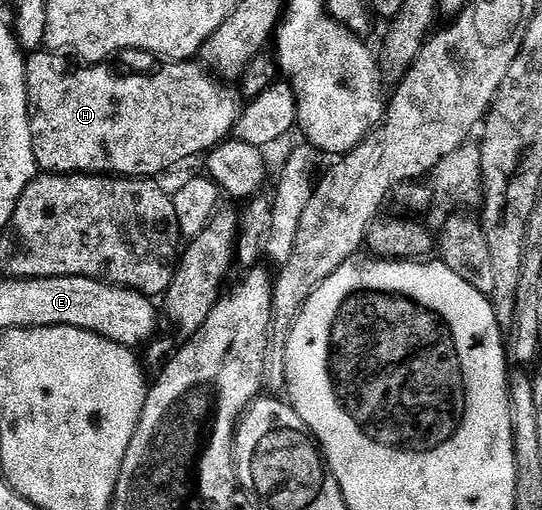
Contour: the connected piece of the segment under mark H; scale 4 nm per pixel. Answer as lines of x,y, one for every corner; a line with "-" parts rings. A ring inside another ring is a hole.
34,50
26,56
32,150
39,169
46,174
158,178
161,172
221,144
242,116
244,100
239,89
229,88
229,83
194,64
198,62
170,62
155,76
117,76
106,68
110,66
73,68
64,57
49,50

